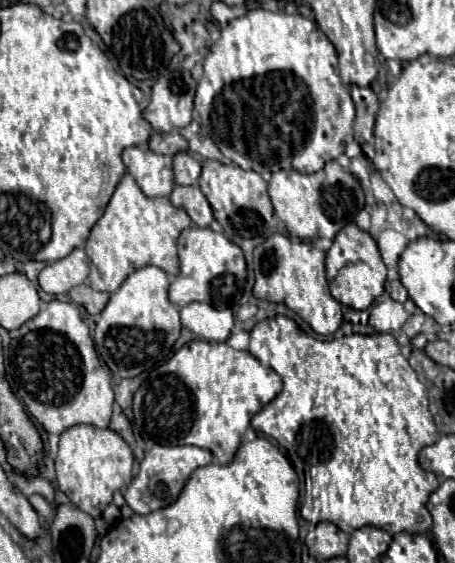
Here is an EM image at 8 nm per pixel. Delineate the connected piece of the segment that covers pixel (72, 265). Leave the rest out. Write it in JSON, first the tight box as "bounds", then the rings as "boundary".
{"bounds":[39,248,89,294],"boundary":[[[75,248],[69,256],[57,260],[57,262],[51,262],[51,264],[47,264],[41,270],[41,274],[39,274],[39,286],[45,292],[49,292],[49,294],[65,294],[73,286],[79,286],[87,278],[87,274],[89,274],[89,258],[87,258],[87,254],[85,254],[83,248]]]}

